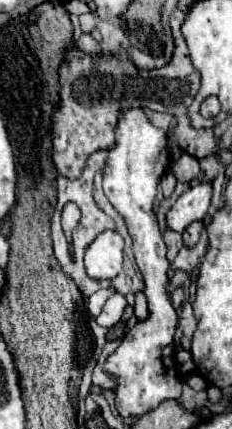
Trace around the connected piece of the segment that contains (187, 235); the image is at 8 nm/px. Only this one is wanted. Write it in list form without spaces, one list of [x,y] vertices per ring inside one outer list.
[[[193,222],[193,226],[189,226],[189,230],[183,232],[183,246],[187,246],[187,248],[195,246],[201,230],[203,230],[203,222]]]

